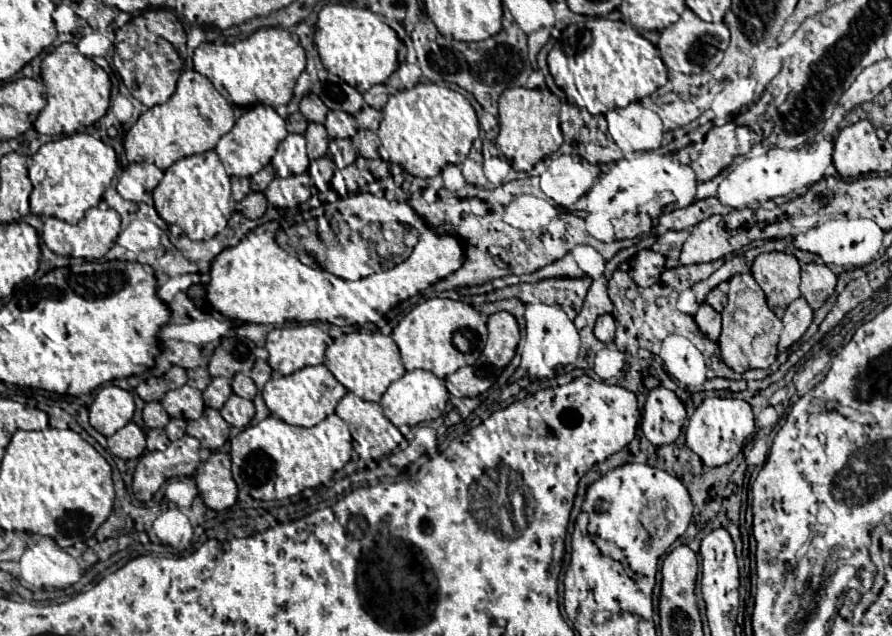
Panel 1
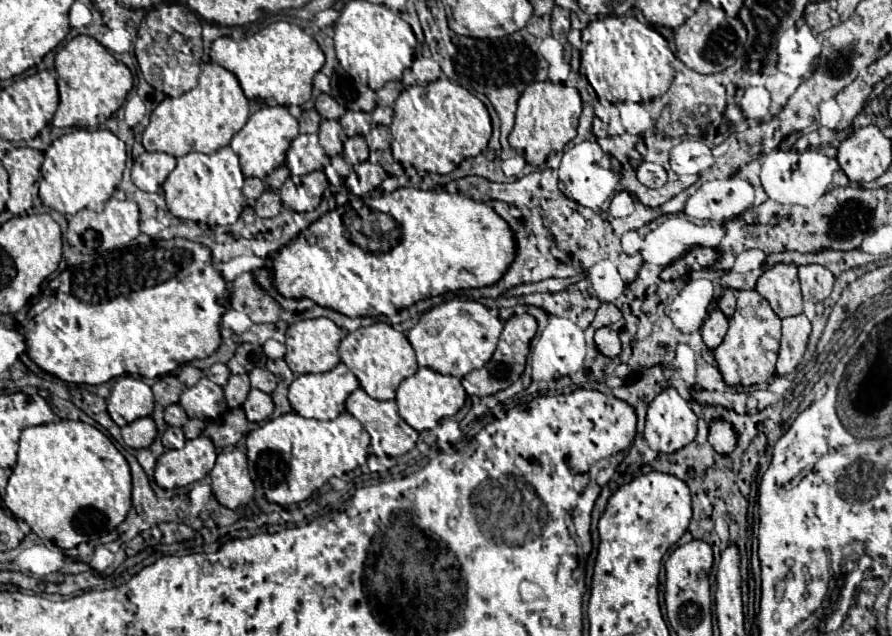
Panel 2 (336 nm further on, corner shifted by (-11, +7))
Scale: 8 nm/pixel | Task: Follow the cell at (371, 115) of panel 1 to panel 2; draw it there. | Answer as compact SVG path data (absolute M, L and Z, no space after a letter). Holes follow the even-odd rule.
M379 104L379 106L371 112L371 116L373 116L373 124L389 126L389 124L391 124L391 118L393 118L393 108Z

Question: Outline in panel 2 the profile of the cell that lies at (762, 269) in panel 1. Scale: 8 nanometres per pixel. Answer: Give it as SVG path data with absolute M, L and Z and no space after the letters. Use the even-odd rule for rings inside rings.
M775 264L767 268L759 276L755 290L769 300L771 308L779 318L787 318L803 312L797 264Z

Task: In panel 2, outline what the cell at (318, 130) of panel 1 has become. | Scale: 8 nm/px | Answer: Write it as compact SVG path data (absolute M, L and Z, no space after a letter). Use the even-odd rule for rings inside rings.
M321 120L319 142L325 148L327 156L339 156L343 152L343 142L339 134L341 134L341 126L337 120Z

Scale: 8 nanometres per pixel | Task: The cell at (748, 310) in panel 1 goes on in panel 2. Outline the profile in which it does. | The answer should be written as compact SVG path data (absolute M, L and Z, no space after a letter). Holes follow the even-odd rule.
M739 290L737 310L729 318L729 330L725 340L715 348L717 366L723 372L727 384L763 384L775 374L775 362L779 356L781 318L773 312L771 304L757 290Z

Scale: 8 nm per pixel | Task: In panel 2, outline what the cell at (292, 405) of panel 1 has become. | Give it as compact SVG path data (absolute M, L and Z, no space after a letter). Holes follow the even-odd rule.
M341 362L333 370L323 374L301 374L297 376L289 386L289 402L293 410L303 418L315 418L315 420L335 420L345 410L347 396L359 388L359 380L355 374Z

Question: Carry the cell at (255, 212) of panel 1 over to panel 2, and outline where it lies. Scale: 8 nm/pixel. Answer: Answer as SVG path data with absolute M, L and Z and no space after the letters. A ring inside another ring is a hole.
M265 190L255 202L255 212L261 218L273 218L279 214L279 210L281 210L281 198L277 192Z

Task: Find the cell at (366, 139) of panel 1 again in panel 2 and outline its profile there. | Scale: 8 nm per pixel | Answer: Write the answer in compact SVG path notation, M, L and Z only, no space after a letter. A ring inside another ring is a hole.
M373 126L365 137L370 150L389 150L393 137L387 126Z

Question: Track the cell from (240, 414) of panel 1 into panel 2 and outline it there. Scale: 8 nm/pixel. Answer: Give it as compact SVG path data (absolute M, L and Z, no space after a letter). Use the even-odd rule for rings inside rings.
M253 388L253 390L249 390L249 396L243 404L243 410L245 410L249 422L263 422L273 412L273 400L269 394Z

